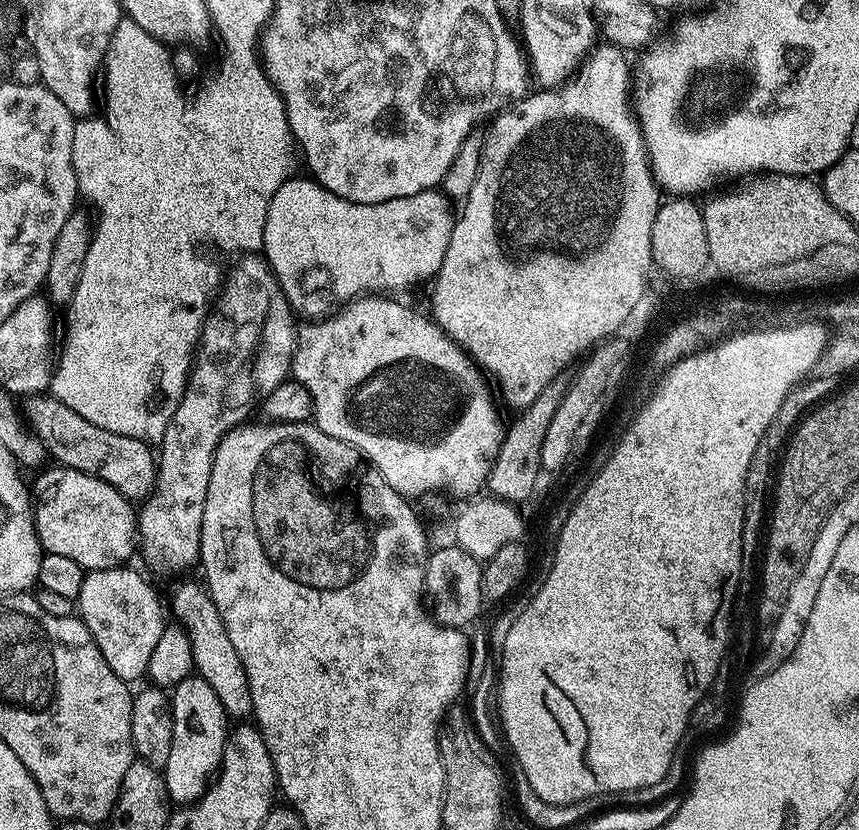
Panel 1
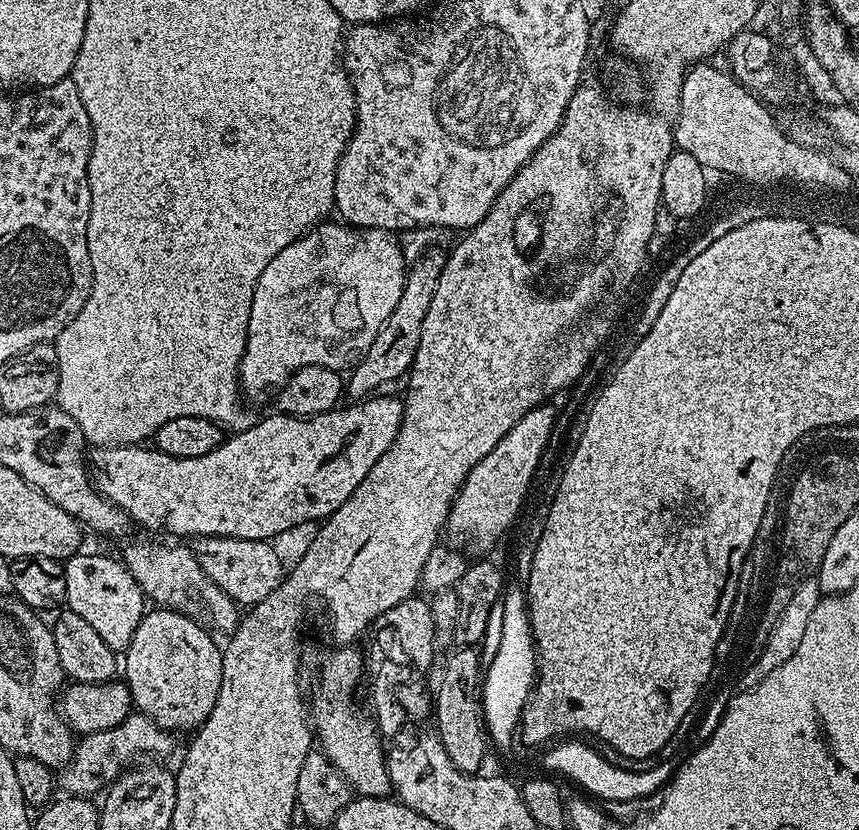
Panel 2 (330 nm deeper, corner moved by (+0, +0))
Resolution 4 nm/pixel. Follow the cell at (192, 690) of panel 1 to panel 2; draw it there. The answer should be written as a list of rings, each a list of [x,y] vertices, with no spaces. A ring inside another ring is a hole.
[[[159,606],[145,611],[142,622],[138,622],[138,630],[134,630],[128,651],[122,656],[122,680],[128,685],[135,711],[143,712],[159,728],[166,728],[173,734],[191,733],[204,724],[210,710],[214,710],[214,702],[222,686],[224,653],[215,639],[217,637],[199,620],[193,620],[182,612]]]

